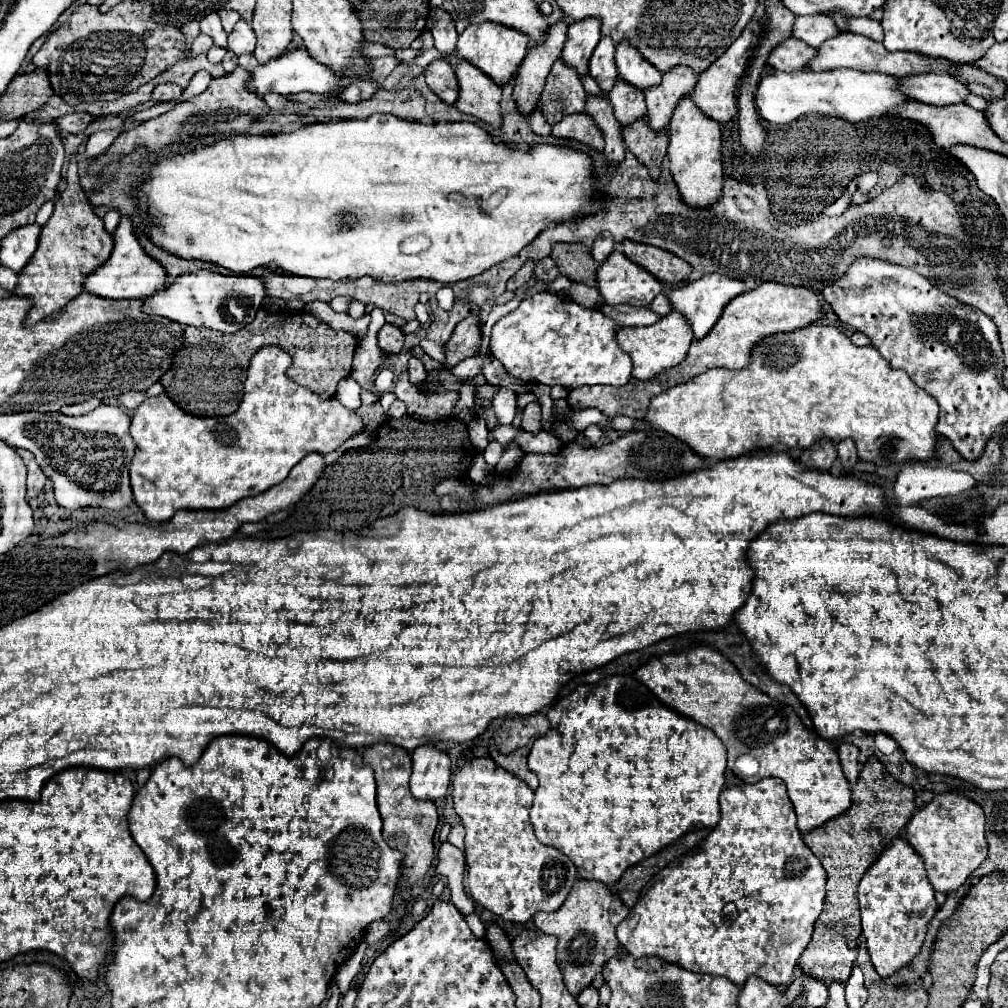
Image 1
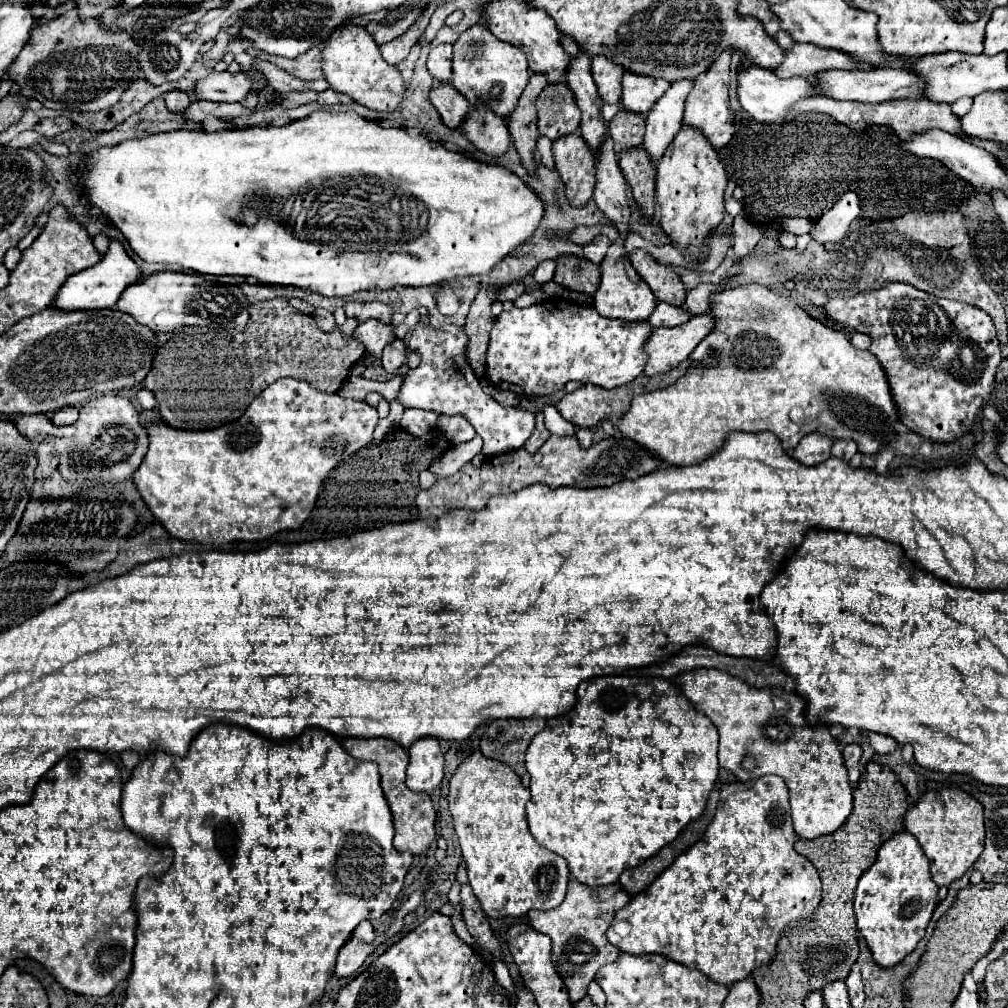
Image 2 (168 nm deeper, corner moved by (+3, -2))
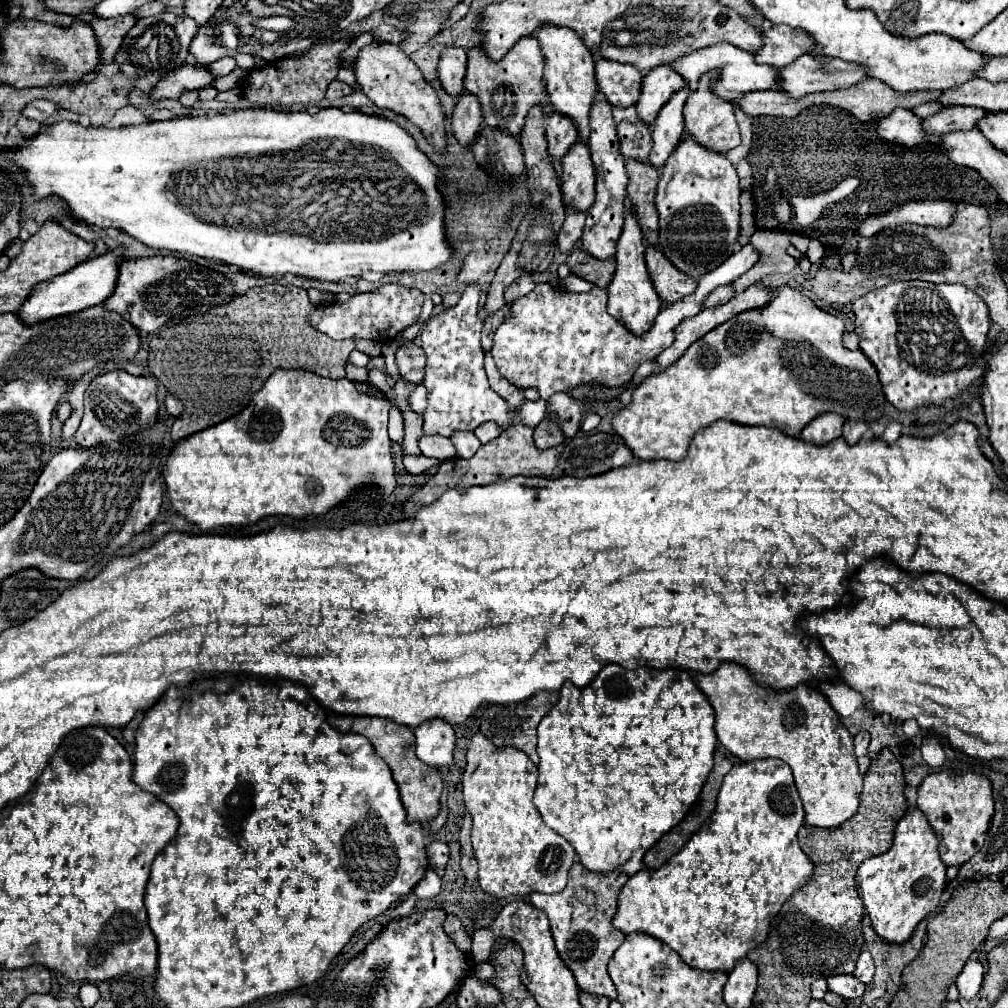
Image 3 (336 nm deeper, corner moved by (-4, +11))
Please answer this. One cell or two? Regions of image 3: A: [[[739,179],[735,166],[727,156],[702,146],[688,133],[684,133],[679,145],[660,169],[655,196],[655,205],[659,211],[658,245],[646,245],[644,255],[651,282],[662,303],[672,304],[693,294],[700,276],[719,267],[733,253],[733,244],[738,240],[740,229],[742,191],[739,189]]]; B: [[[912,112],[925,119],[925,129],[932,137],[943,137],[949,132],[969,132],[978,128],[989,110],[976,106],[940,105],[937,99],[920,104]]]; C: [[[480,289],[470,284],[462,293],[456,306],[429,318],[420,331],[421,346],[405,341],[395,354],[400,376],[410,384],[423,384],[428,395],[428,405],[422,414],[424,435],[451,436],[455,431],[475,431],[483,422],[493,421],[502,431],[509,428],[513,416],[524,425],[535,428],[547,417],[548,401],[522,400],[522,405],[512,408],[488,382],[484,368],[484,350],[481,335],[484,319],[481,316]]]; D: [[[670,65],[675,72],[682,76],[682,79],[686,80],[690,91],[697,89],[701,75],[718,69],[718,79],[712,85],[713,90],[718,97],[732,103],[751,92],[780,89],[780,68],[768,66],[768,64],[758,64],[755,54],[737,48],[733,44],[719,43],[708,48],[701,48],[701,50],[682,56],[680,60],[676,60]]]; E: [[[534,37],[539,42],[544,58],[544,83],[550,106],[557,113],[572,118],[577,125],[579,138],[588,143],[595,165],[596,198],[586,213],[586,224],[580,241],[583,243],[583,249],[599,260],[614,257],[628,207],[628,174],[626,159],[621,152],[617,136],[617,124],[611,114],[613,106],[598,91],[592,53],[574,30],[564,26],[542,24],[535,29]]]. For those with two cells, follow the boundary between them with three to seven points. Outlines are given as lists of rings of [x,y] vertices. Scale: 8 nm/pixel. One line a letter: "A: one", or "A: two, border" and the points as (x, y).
A: two, border (657, 245), (677, 268), (697, 281)
B: two, border (950, 106), (936, 112), (923, 118)
C: two, border (421, 345), (425, 354), (422, 383)
D: one
E: two, border (599, 92), (593, 97), (588, 111), (588, 142)

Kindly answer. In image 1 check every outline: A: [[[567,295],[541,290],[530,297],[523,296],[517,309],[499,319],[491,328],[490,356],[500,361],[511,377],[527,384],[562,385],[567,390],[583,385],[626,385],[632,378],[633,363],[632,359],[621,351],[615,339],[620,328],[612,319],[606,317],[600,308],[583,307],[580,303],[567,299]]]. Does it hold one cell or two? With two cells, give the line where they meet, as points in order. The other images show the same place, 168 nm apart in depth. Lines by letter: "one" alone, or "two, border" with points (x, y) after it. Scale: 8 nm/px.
A: one

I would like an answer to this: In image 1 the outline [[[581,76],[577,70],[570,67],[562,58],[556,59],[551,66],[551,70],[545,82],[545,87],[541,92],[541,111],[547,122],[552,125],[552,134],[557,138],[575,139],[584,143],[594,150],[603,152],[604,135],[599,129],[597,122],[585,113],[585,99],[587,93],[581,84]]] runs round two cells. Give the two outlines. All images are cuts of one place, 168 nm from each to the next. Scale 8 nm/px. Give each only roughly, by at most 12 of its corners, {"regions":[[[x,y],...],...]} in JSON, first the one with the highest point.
{"regions":[[[562,58],[551,66],[539,102],[550,125],[585,112],[588,94]],[[584,113],[552,125],[557,138],[575,139],[603,152],[604,135]]]}

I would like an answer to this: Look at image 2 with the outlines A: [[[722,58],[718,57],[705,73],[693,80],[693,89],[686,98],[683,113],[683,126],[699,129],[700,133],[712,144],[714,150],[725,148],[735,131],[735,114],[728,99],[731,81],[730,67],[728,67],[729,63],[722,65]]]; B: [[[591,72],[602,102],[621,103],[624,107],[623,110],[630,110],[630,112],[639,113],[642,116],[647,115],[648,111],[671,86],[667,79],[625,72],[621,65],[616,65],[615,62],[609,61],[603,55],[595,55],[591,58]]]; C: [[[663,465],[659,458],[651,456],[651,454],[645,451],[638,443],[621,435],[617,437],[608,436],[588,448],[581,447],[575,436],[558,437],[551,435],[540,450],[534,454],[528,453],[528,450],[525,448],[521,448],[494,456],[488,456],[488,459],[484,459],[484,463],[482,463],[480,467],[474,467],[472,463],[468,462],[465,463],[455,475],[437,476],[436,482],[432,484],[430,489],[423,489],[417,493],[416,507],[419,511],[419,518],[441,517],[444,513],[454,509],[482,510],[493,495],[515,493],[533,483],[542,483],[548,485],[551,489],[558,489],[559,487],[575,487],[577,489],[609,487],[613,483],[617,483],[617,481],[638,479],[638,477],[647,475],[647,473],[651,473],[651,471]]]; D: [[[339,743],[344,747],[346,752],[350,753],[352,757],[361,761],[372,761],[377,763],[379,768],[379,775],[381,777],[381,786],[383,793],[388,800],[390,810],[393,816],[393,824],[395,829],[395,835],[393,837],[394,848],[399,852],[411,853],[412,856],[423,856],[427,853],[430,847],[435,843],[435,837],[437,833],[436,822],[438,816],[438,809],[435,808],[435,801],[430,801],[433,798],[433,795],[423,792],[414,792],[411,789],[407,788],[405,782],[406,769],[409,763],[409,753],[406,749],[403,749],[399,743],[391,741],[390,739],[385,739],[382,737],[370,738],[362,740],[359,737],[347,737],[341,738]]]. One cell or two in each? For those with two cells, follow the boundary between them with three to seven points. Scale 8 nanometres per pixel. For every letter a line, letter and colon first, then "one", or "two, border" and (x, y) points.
A: one
B: two, border (624, 71), (621, 78), (621, 102)
C: one
D: one

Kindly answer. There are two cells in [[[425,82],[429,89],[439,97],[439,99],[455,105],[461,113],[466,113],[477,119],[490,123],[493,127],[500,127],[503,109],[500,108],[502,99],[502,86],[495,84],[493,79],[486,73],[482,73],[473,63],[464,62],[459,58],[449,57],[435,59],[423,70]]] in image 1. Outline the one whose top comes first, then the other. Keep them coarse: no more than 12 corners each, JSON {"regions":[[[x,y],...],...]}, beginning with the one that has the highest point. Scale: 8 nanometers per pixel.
{"regions":[[[449,57],[422,72],[429,89],[448,105],[459,90]],[[452,59],[455,108],[500,127],[502,86],[473,63]]]}

